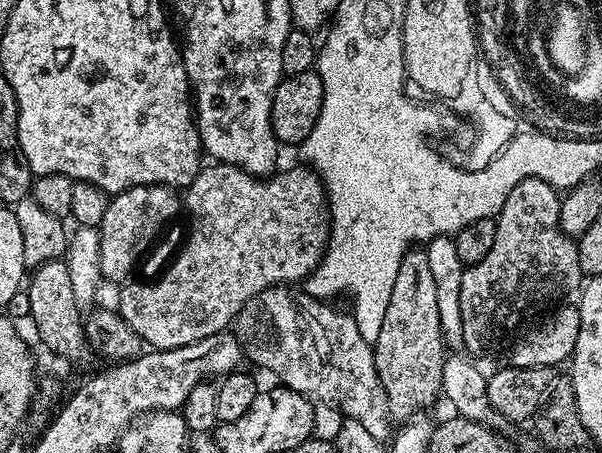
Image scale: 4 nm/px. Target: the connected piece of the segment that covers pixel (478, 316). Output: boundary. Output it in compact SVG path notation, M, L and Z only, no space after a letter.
M538 177L519 181L506 197L506 203L495 217L494 246L490 253L486 253L482 261L467 264L462 273L462 337L465 348L482 350L491 341L492 334L515 311L531 303L560 299L567 291L575 292L581 286L580 248L577 240L560 228L561 198L557 188Z

